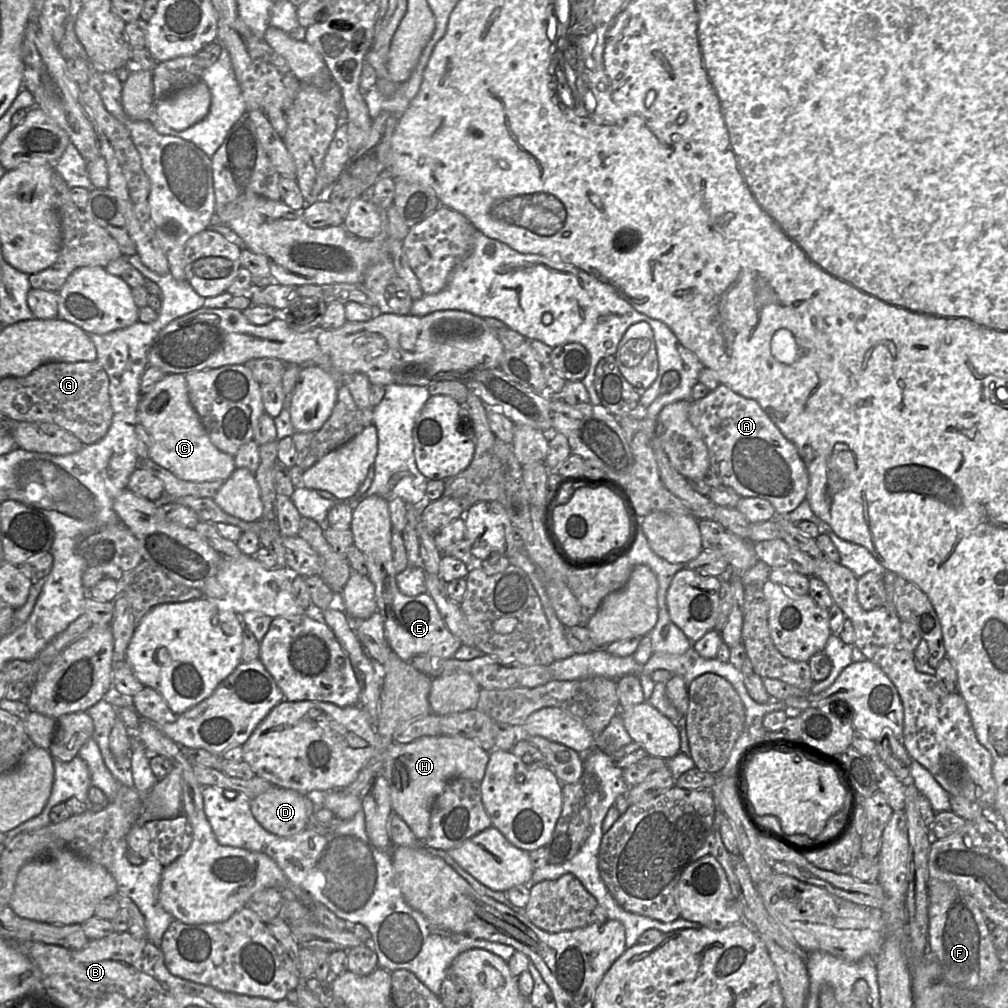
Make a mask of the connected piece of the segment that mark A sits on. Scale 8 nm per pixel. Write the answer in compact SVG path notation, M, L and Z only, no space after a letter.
M720 384L704 398L691 402L689 419L705 442L710 469L719 476L722 485L732 488L741 497L769 501L777 516L789 514L806 499L809 475L796 446L785 437L755 400L743 397L728 386Z

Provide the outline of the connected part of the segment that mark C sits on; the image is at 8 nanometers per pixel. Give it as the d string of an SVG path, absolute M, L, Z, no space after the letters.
M166 374L149 393L142 396L138 406L138 423L143 425L151 438L149 458L180 479L195 482L225 481L236 469L234 456L220 451L211 442L199 415L191 405L185 374Z

